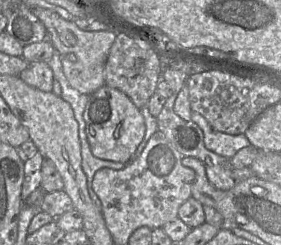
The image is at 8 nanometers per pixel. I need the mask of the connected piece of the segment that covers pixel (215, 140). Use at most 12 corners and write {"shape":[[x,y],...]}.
{"shape":[[199,113],[191,119],[205,147],[227,159],[250,146],[244,134],[215,130]]}

